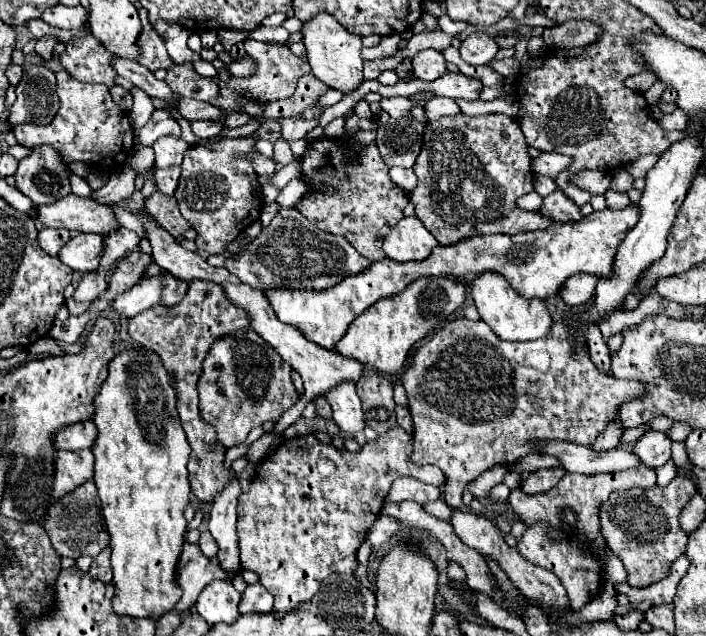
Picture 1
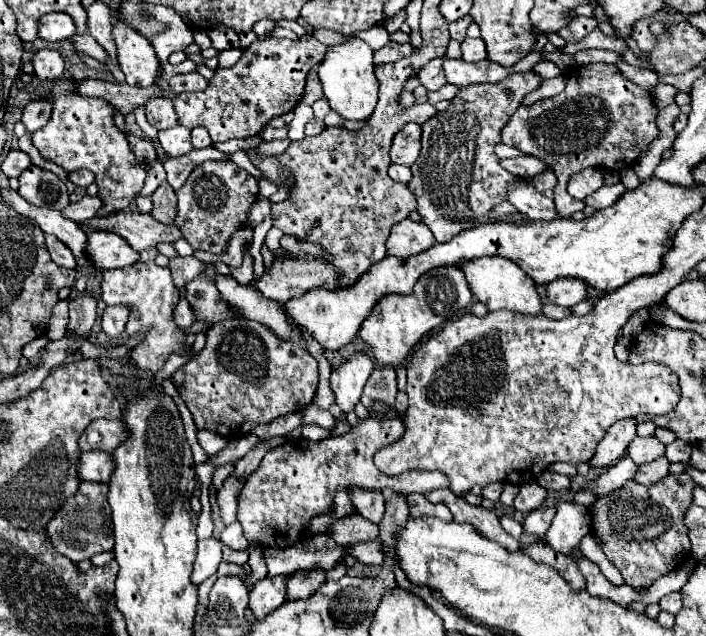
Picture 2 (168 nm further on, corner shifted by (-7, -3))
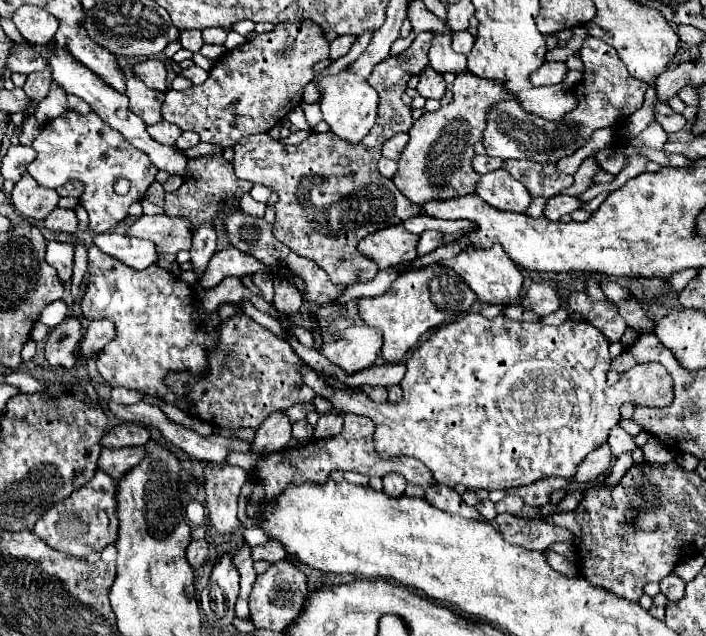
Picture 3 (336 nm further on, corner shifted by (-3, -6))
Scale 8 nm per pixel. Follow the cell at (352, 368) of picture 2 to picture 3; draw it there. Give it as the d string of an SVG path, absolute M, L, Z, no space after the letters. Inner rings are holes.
M349 326L337 342L325 344L321 352L347 374L355 374L373 366L381 342L379 330L371 330L371 326Z

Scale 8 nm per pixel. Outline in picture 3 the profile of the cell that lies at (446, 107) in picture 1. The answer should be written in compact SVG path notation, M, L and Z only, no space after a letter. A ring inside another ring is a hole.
M421 32L403 54L379 62L369 74L367 82L379 94L379 112L375 126L359 144L341 140L331 132L311 132L309 138L297 146L283 146L269 138L269 134L247 136L233 146L235 176L253 184L263 184L279 196L279 204L275 204L273 236L295 254L321 266L337 286L347 288L377 276L377 262L365 258L357 250L361 238L381 228L401 224L421 212L419 206L411 204L397 190L393 180L379 174L377 162L381 158L383 142L393 134L409 132L413 126L411 108L403 104L401 97L409 78L429 64L427 54L431 42L433 32Z

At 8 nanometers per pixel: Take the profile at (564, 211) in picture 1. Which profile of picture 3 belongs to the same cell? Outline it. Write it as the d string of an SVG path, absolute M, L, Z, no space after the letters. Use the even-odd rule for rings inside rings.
M503 168L481 176L477 196L481 196L493 208L509 212L525 212L533 200L531 194L521 186L521 182L517 182Z

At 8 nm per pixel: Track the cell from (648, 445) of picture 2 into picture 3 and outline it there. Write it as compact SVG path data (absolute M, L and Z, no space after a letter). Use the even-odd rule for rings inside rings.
M615 426L615 430L611 430L609 434L609 446L613 456L621 456L621 454L633 454L637 450L637 444L633 442L633 436L629 436L621 426Z

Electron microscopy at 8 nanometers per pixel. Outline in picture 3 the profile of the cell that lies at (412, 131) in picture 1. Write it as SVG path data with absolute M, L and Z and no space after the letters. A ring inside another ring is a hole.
M395 134L389 142L383 144L383 156L389 158L389 160L399 162L399 158L401 158L407 142L409 142L409 134Z

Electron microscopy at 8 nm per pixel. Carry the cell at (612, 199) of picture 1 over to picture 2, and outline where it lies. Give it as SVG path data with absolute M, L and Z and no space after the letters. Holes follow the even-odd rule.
M623 183L603 185L603 187L599 187L593 195L587 195L587 197L583 199L583 203L589 205L589 207L595 207L595 209L605 209L605 207L609 207L611 203L615 203L615 201L621 197L621 193L625 193Z

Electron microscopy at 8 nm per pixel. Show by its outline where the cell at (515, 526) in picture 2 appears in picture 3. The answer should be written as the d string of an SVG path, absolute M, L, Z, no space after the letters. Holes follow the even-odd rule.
M481 500L481 504L477 504L477 510L479 514L483 516L485 522L495 522L495 516L497 516L497 510L495 510L495 504L491 500Z

